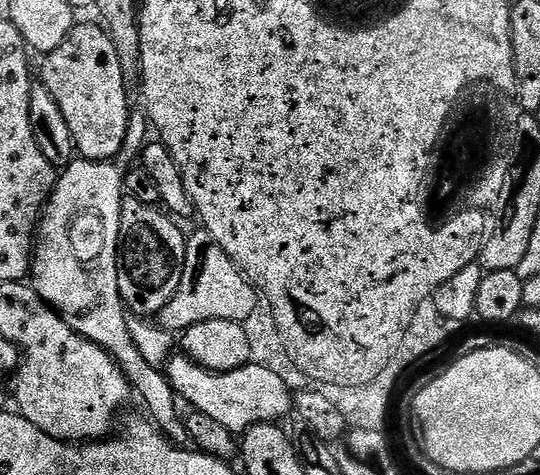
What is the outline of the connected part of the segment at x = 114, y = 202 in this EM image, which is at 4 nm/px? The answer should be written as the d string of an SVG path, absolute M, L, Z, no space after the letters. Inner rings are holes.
M80 157L63 168L38 226L30 284L73 331L105 349L119 363L133 394L140 396L141 403L148 408L147 416L157 430L173 443L184 443L188 441L188 429L165 370L150 367L138 347L134 347L134 339L130 339L129 314L120 297L116 262L120 252L124 175L115 165L112 161Z

